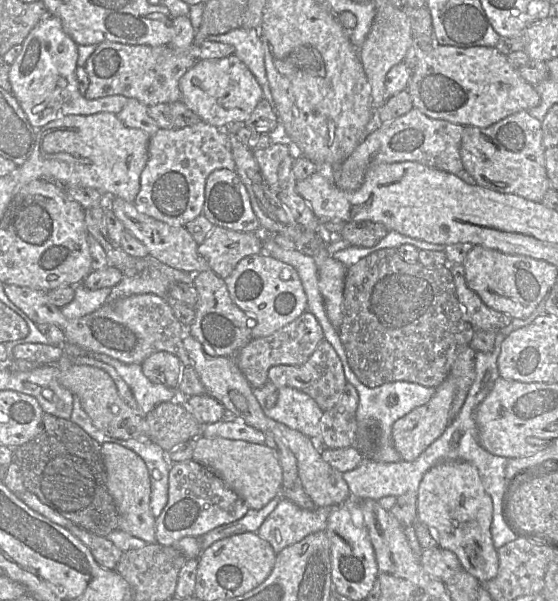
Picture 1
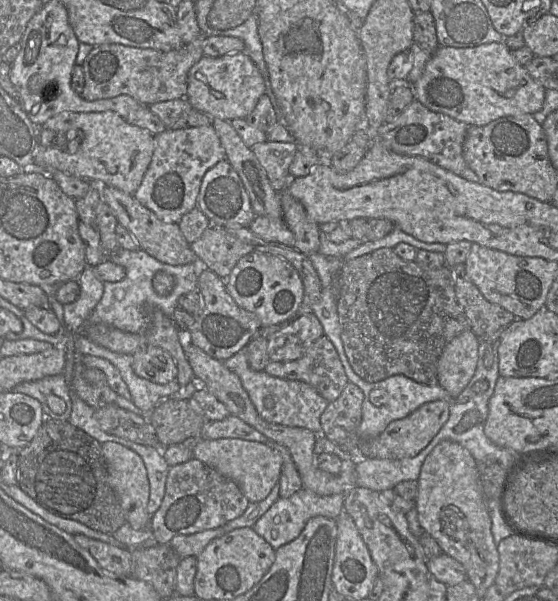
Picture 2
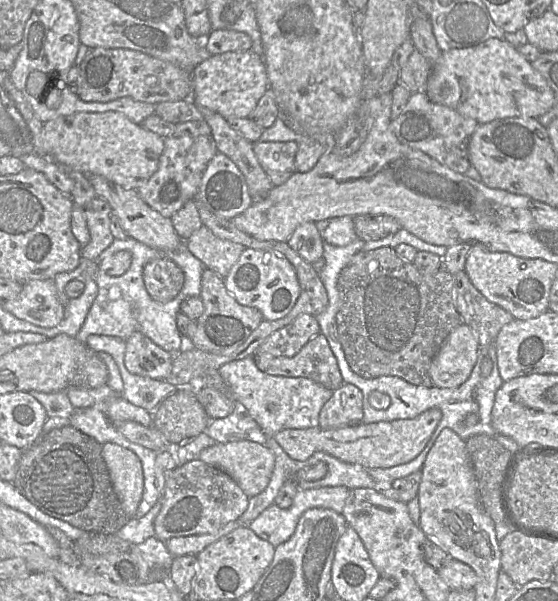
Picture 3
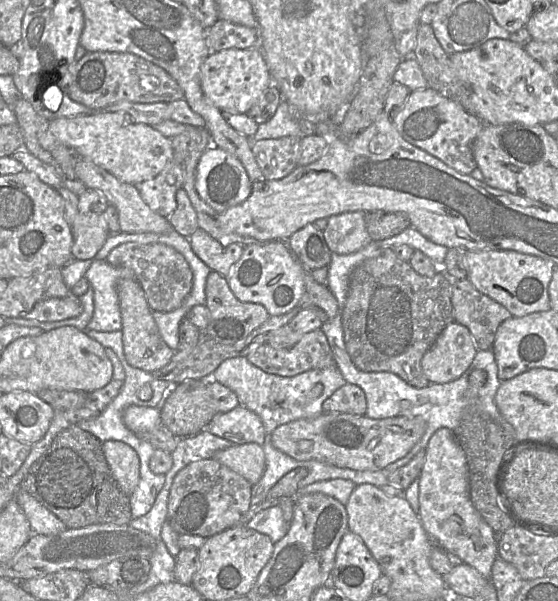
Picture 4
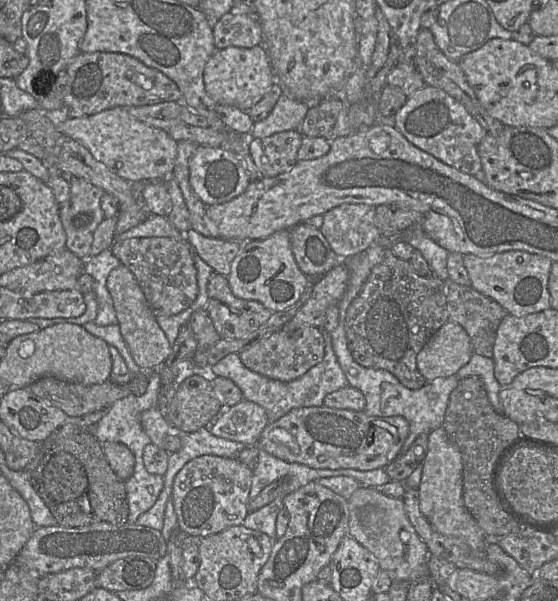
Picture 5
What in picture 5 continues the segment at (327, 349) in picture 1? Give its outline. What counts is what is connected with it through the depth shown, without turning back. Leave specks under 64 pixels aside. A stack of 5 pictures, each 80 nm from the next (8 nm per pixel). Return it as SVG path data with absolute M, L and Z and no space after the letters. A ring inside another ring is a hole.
M303 326L295 331L280 329L241 351L238 355L243 365L251 371L272 380L288 382L301 377L323 360L325 342L321 328Z

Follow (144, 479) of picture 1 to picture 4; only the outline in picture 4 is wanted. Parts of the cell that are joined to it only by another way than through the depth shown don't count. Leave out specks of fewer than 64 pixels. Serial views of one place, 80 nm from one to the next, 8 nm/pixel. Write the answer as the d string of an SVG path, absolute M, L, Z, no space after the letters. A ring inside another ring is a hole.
M108 440L103 451L113 476L121 489L130 495L140 480L140 459L137 452L124 442Z

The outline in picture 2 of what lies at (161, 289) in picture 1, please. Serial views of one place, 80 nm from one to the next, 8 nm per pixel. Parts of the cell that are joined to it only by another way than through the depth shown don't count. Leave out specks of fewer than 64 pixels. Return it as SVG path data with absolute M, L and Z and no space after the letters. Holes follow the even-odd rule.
M119 246L107 253L104 261L124 267L126 276L118 282L103 282L103 296L87 318L85 327L92 324L104 324L129 333L144 332L149 326L150 313L156 309L172 319L180 296L198 289L199 269L208 269L202 261L197 260L185 265L170 265L157 260L142 249L131 251ZM158 271L167 272L175 278L174 289L166 296L158 295L152 285L153 276Z

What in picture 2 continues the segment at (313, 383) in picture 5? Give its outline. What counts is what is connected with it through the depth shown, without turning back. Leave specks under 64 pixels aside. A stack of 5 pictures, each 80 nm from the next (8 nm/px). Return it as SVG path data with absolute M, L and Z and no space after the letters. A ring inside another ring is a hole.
M246 347L224 360L223 363L240 378L251 402L264 420L283 426L306 428L315 433L317 438L324 437L320 417L329 402L315 388L299 380L281 379L265 371L253 370L248 362ZM267 397L274 399L274 406L271 408L265 406L264 401Z

